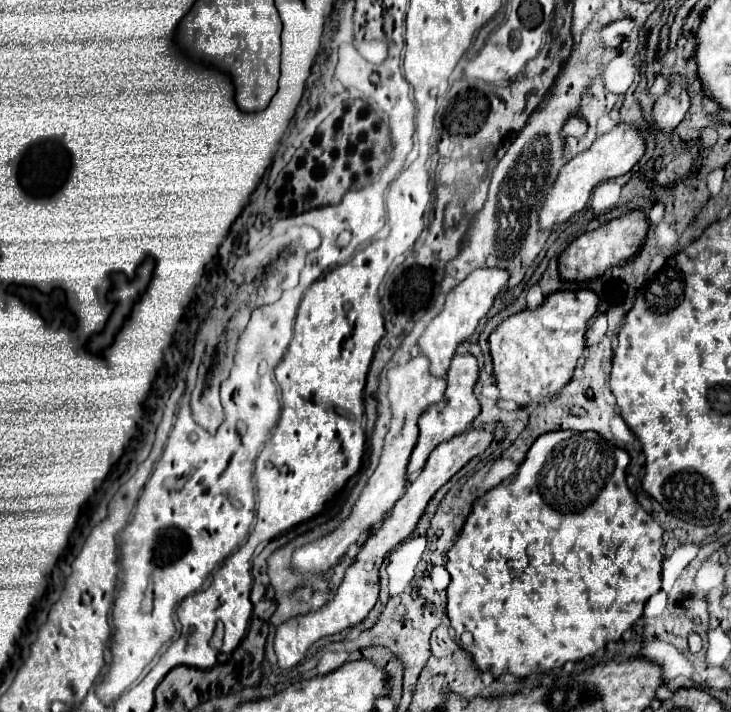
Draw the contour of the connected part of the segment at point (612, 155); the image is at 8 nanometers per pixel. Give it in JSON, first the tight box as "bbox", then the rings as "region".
{"bbox":[540,124,644,230],"region":[[[616,124],[610,132],[602,134],[600,138],[596,138],[596,142],[590,146],[590,150],[586,150],[580,156],[576,156],[574,160],[570,160],[560,170],[560,174],[556,178],[556,184],[552,186],[552,192],[548,192],[548,200],[542,206],[540,228],[550,230],[556,224],[566,222],[572,214],[580,212],[586,206],[592,190],[600,182],[624,176],[642,158],[642,154],[644,154],[644,138],[638,136],[636,128],[630,126],[630,124]]]}

